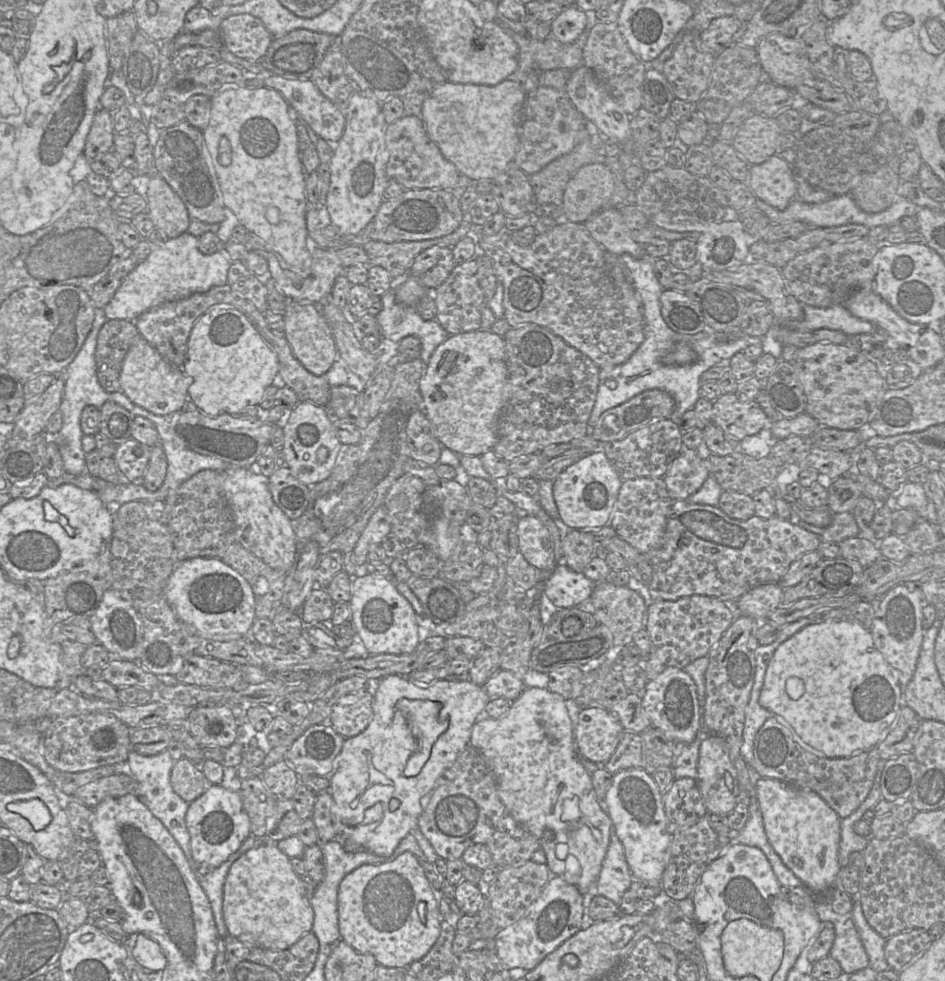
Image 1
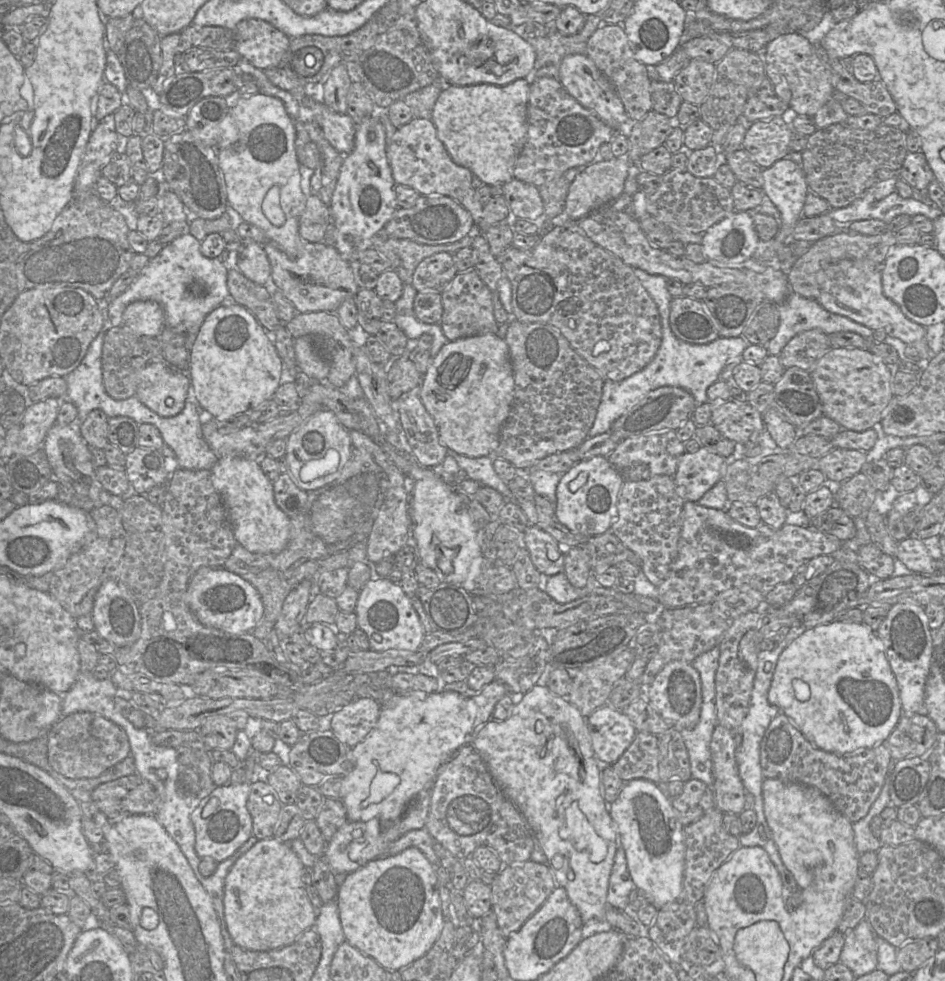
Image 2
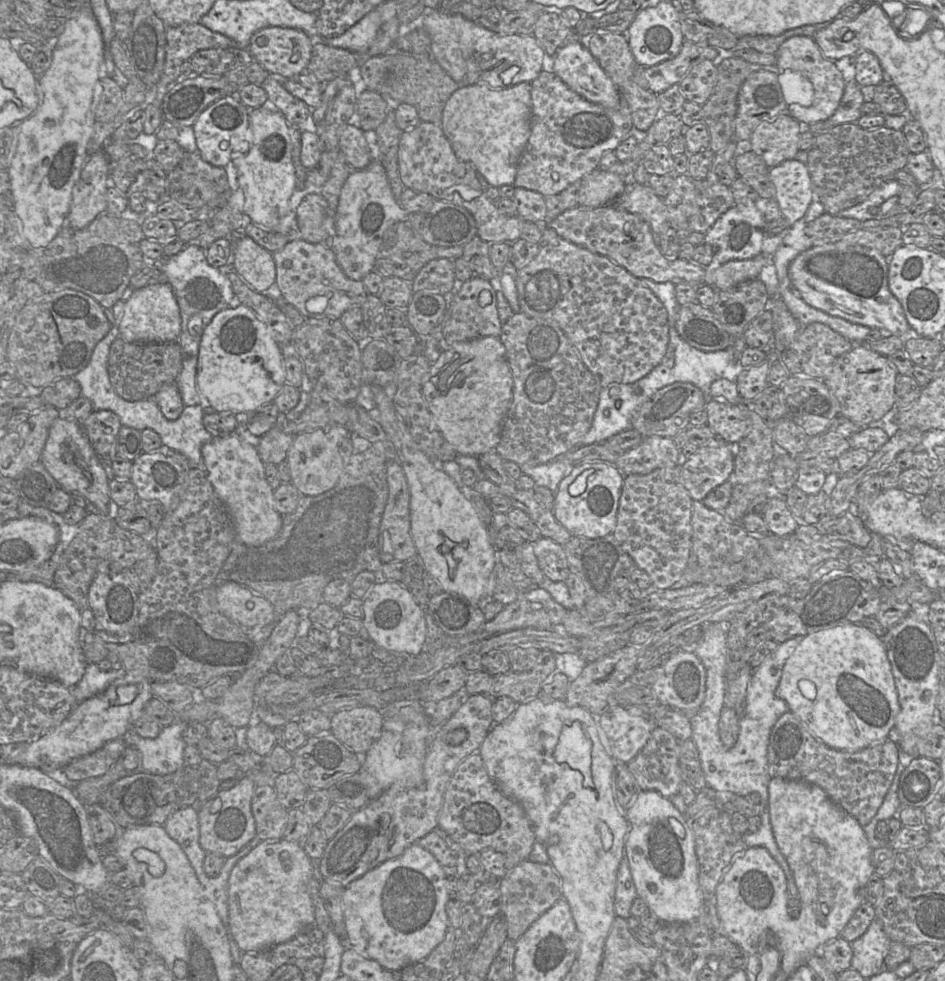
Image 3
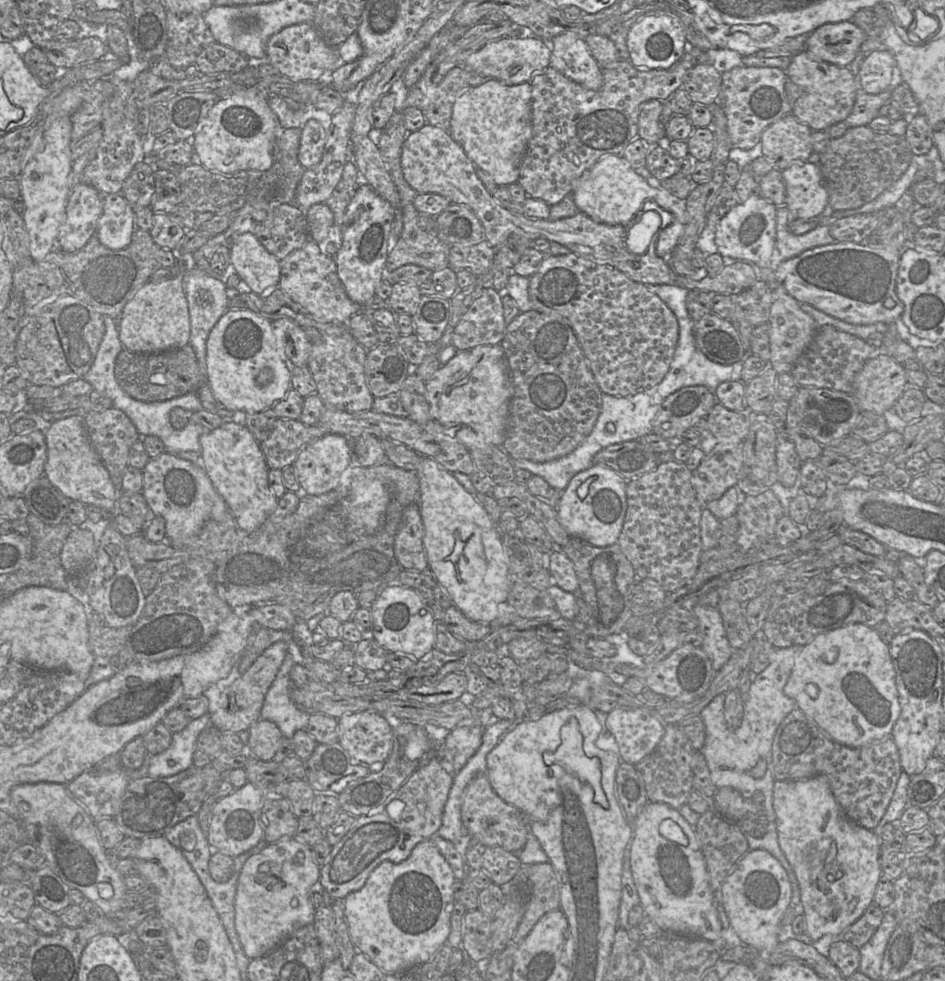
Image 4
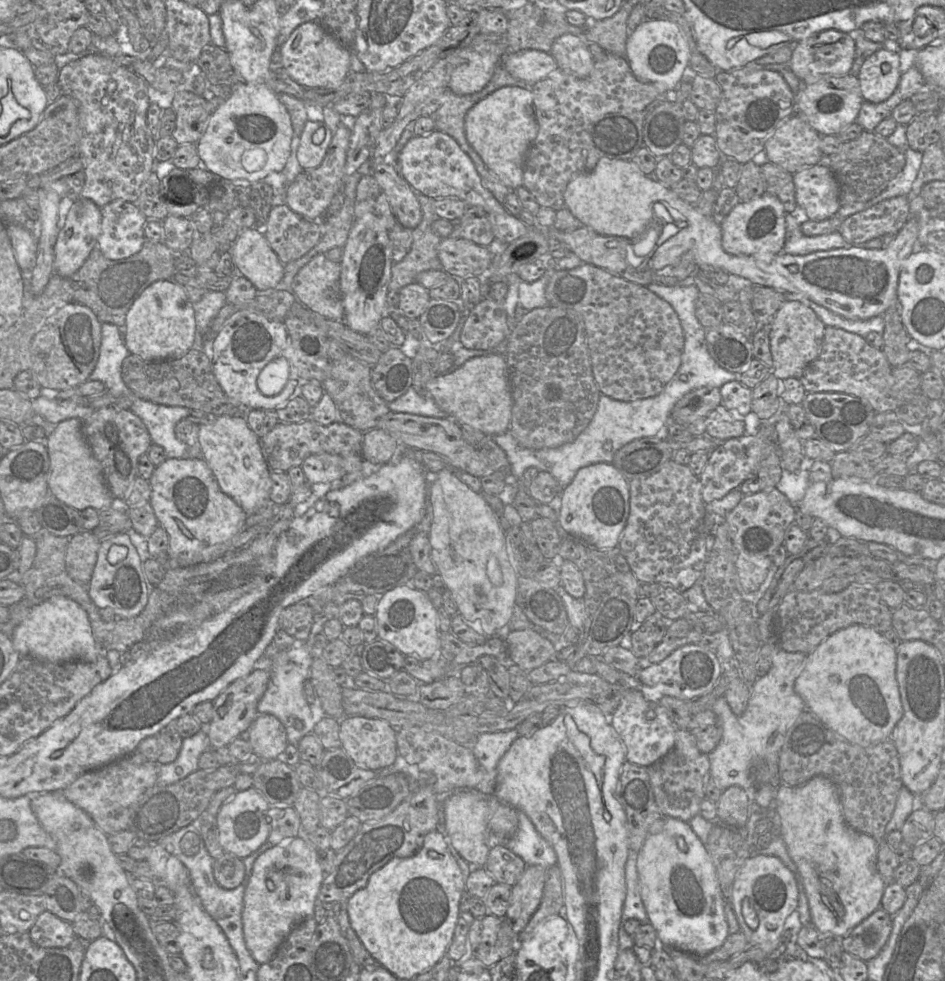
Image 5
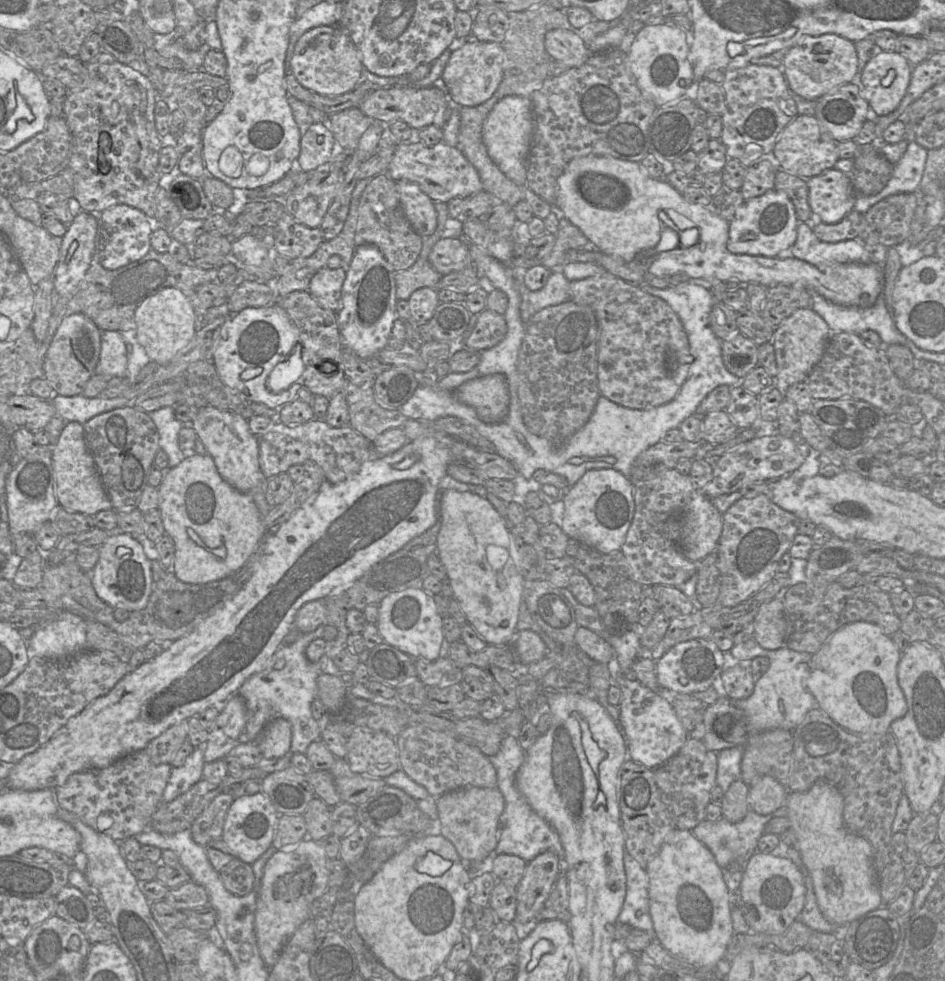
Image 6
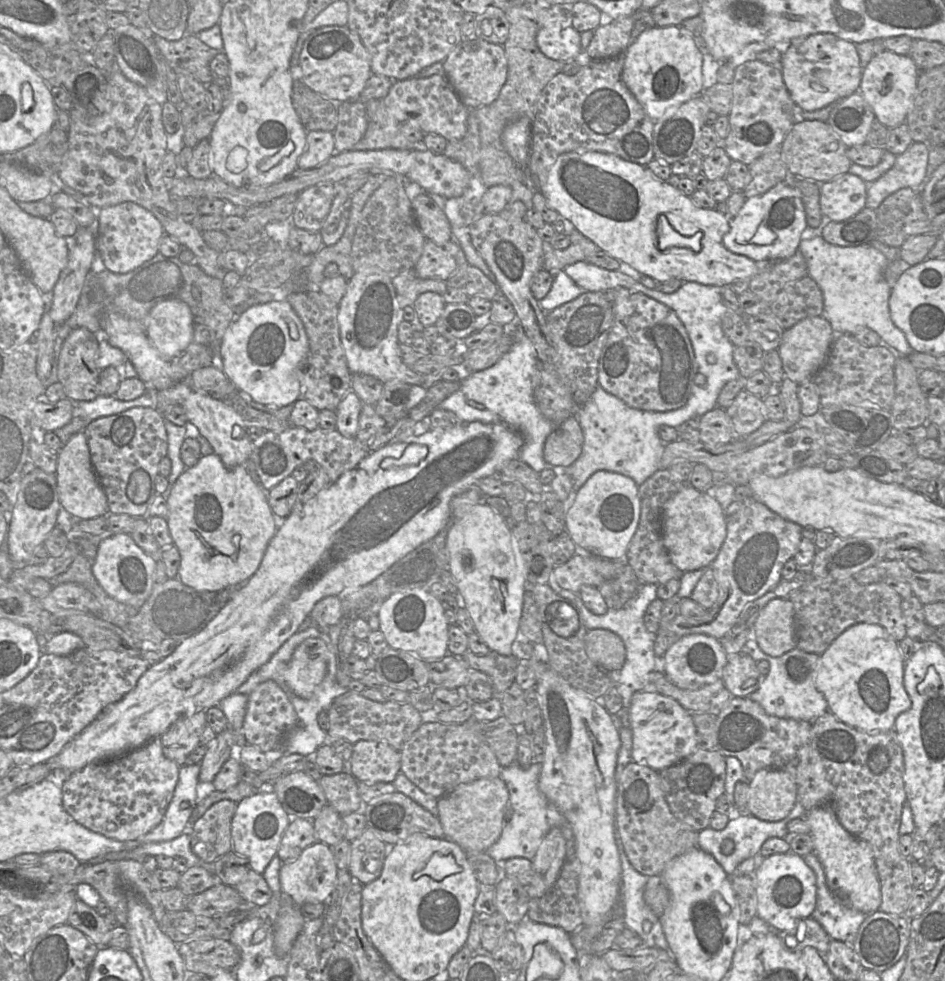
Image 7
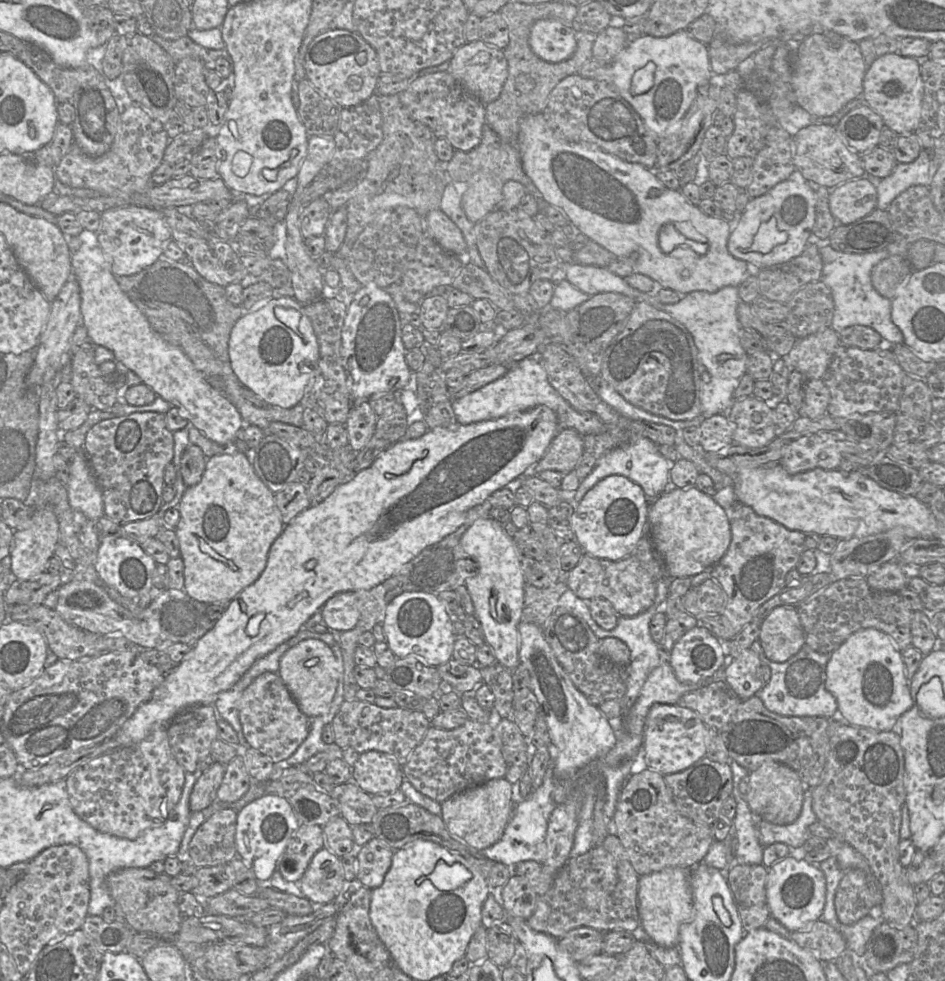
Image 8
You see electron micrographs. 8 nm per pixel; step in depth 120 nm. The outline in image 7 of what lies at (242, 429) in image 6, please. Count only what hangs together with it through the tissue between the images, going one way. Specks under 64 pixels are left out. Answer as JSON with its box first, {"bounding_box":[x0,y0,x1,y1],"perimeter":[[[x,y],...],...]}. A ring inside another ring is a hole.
{"bounding_box":[181,392,254,468],"perimeter":[[[191,392],[182,401],[181,406],[185,410],[187,422],[191,422],[198,429],[200,436],[203,436],[210,443],[215,454],[220,457],[227,468],[245,465],[250,460],[254,441],[249,437],[246,421],[231,406],[222,400],[196,392]],[[235,425],[244,428],[244,434],[241,438],[234,438],[232,435]]]}

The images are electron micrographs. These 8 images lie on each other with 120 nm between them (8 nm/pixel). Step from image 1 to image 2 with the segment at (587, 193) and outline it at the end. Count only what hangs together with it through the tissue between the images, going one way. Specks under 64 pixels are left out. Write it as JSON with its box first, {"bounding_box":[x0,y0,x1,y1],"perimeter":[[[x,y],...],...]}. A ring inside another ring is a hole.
{"bounding_box":[564,155,630,221],"perimeter":[[[627,155],[586,166],[571,183],[564,211],[575,221],[624,193],[630,160]]]}

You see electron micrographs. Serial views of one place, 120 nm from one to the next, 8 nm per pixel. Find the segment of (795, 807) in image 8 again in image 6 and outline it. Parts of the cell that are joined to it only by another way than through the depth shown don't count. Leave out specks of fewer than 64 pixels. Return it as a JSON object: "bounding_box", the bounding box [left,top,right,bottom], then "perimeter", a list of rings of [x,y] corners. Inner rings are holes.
{"bounding_box":[749,776,789,815],"perimeter":[[[763,776],[749,787],[749,808],[759,815],[771,814],[785,805],[789,792],[771,776]]]}

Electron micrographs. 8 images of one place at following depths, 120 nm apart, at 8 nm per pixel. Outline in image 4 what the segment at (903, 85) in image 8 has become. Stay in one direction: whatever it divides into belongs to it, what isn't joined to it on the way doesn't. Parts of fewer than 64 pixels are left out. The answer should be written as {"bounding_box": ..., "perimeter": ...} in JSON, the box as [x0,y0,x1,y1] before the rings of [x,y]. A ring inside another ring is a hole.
{"bounding_box":[860,51,896,94],"perimeter":[[[889,51],[871,52],[860,67],[860,87],[869,94],[880,94],[886,91],[890,88],[896,65],[896,60]]]}

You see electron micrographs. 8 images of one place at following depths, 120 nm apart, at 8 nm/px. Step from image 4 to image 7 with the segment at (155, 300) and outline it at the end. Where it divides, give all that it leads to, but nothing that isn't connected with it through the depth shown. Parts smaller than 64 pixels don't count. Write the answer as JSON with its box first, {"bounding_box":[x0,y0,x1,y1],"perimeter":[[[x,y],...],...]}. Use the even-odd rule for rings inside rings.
{"bounding_box":[145,300,193,357],"perimeter":[[[179,300],[157,303],[145,319],[145,334],[163,357],[181,355],[193,341],[193,316],[189,306]]]}

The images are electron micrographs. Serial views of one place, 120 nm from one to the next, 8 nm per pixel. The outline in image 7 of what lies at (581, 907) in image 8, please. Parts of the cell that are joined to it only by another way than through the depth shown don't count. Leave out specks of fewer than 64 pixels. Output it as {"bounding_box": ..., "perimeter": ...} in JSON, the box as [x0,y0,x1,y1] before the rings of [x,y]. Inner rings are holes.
{"bounding_box":[530,861,584,934],"perimeter":[[[565,861],[559,877],[543,896],[531,900],[530,920],[562,928],[572,934],[584,926],[578,901],[580,861]]]}

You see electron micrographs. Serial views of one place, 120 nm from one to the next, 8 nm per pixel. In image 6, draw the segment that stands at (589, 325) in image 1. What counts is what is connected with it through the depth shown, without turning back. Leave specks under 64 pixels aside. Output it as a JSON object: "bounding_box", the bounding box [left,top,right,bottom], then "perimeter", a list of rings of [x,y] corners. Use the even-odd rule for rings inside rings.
{"bounding_box":[568,272,694,409],"perimeter":[[[609,272],[570,281],[568,301],[589,306],[595,313],[598,324],[597,378],[600,395],[630,409],[658,407],[676,397],[687,379],[694,358],[679,317],[665,301]]]}

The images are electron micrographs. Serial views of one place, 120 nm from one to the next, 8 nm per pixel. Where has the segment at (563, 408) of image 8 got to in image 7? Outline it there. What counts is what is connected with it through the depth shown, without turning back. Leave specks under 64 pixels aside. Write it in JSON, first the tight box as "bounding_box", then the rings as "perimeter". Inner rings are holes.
{"bounding_box":[438,321,566,475],"perimeter":[[[517,321],[506,332],[512,335],[510,349],[490,368],[464,377],[460,381],[460,388],[442,401],[438,408],[455,413],[463,422],[501,424],[516,431],[523,438],[519,453],[521,461],[537,473],[549,469],[555,475],[565,474],[566,467],[552,466],[543,457],[544,444],[557,425],[540,413],[534,400],[540,372],[536,350]]]}

